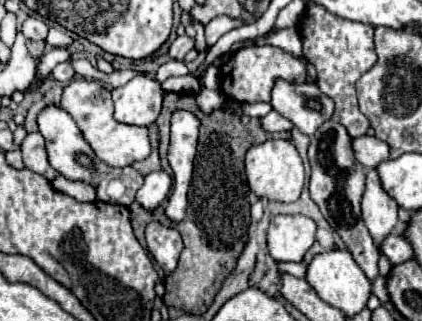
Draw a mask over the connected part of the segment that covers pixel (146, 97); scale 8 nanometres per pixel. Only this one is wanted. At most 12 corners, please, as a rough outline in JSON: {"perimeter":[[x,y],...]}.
{"perimeter":[[147,76],[113,90],[115,120],[151,126],[163,90]]}

